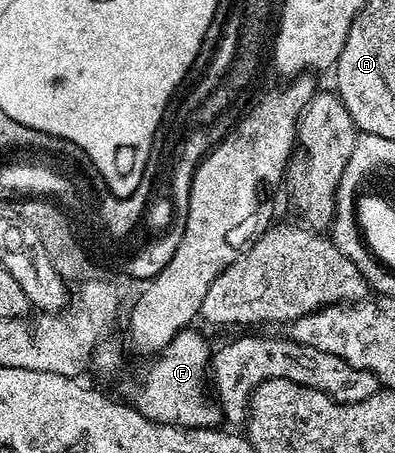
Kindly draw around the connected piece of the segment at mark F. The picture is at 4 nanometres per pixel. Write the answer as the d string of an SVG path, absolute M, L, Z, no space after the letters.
M195 328L177 332L171 343L154 355L155 363L148 368L147 379L133 399L135 409L154 422L206 430L218 427L221 411L218 401L209 393L209 363L212 357L212 347L207 347L206 340Z

